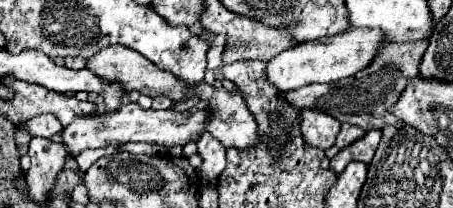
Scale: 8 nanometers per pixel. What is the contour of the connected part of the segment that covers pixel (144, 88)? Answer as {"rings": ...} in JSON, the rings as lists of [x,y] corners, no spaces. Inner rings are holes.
{"rings":[[[109,45],[109,47],[101,49],[91,59],[87,59],[85,67],[89,71],[93,71],[95,75],[99,75],[101,79],[121,81],[121,83],[125,83],[125,87],[129,87],[129,91],[137,89],[137,91],[141,91],[143,95],[149,95],[149,97],[165,93],[165,95],[169,95],[171,99],[177,101],[177,99],[181,99],[181,95],[185,91],[185,85],[177,77],[169,75],[167,71],[157,69],[153,63],[149,63],[149,59],[145,59],[143,55],[137,55],[137,51],[129,51],[129,47],[125,47],[125,45]]]}

